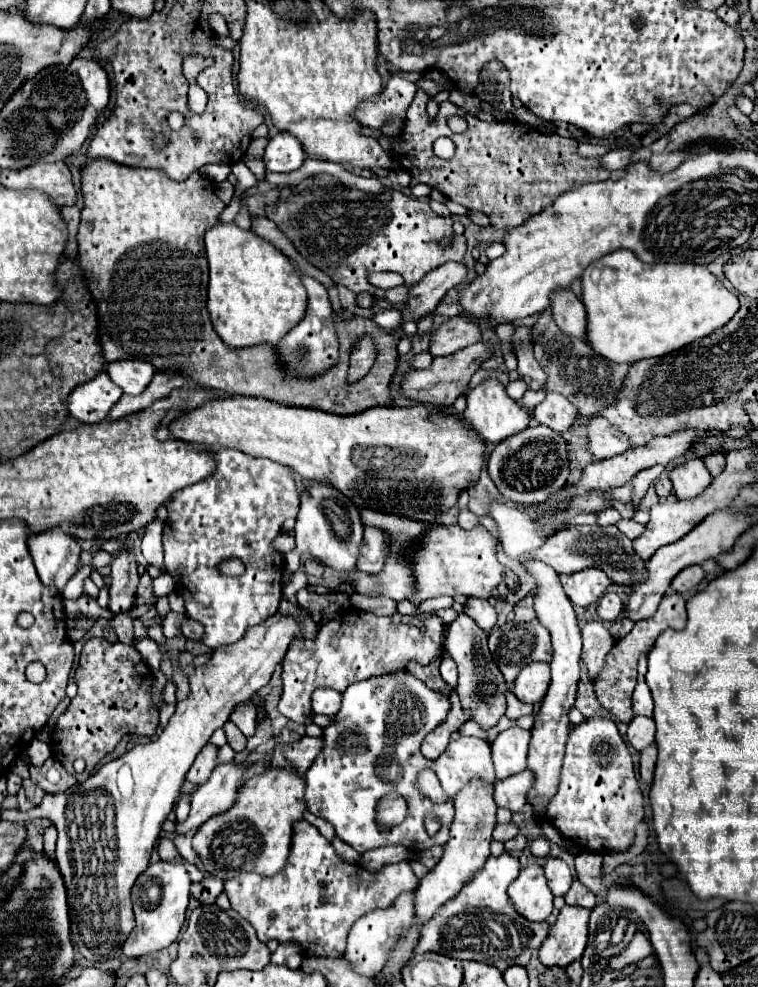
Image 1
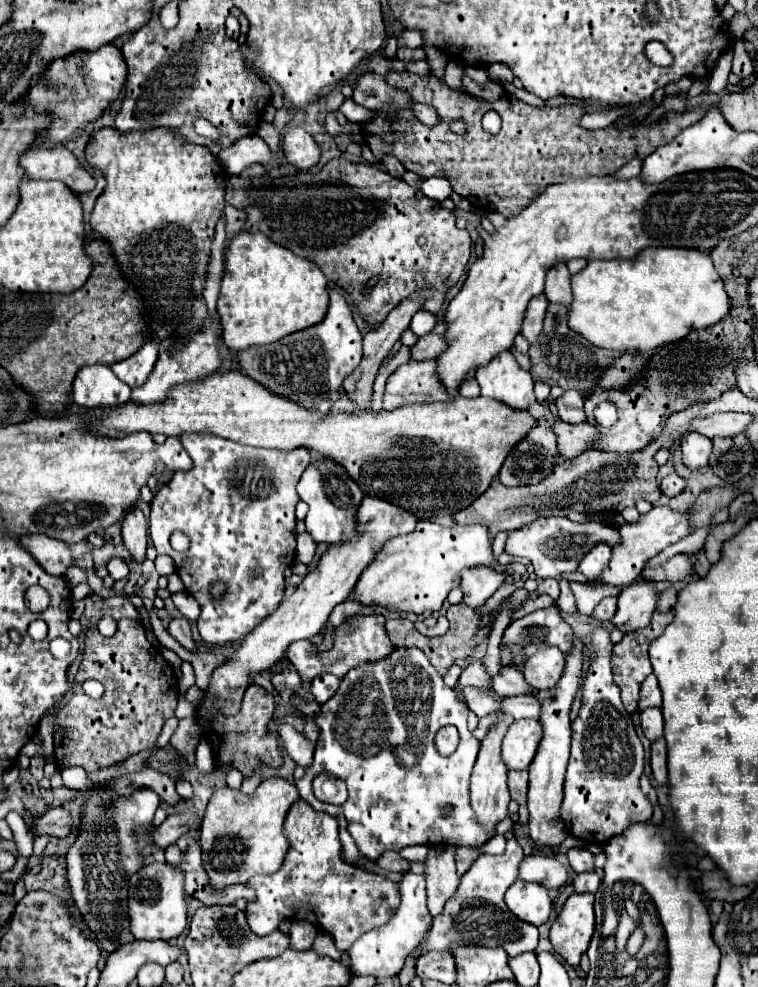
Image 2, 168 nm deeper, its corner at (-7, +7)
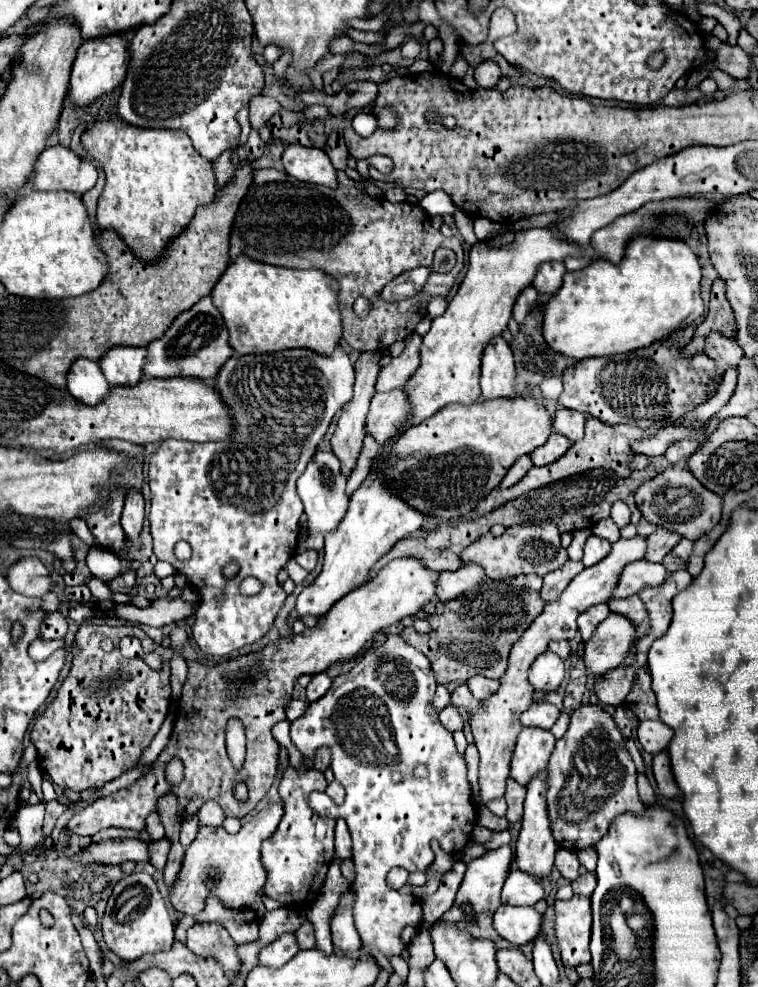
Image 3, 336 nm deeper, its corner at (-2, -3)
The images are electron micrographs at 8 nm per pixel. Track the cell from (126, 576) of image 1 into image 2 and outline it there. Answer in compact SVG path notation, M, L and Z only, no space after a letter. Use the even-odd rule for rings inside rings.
M134 508L122 520L122 540L132 558L140 564L146 558L146 542L148 542L148 524L144 514Z

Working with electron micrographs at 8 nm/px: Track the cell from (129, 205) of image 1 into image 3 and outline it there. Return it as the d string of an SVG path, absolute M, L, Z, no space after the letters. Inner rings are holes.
M121 118L99 120L81 136L83 146L89 154L103 166L107 174L107 184L99 196L97 208L97 224L107 230L113 228L127 242L131 252L139 258L151 260L163 254L165 244L173 240L193 218L195 208L201 204L209 204L217 192L215 172L211 170L211 162L205 160L191 144L189 136L181 130L149 130L149 128L133 128L131 124L121 124Z

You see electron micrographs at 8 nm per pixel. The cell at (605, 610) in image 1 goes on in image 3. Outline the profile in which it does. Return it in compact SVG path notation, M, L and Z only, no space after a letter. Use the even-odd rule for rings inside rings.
M597 604L593 608L587 608L581 616L579 616L579 632L581 632L581 638L587 642L591 638L591 634L595 632L595 628L609 616L609 606L607 604Z

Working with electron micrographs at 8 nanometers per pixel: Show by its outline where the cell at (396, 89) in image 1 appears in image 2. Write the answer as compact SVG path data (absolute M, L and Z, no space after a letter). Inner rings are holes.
M407 30L401 35L402 42L408 46L408 48L417 48L422 45L422 36L419 30Z

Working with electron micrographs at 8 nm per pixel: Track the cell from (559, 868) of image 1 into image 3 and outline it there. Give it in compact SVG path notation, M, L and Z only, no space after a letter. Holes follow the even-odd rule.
M513 870L503 886L501 902L513 906L533 906L543 898L543 886L535 876L529 876L521 870Z

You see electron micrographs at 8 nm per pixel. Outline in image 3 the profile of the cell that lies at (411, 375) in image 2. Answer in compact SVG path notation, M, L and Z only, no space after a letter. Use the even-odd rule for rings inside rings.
M397 388L397 390L375 394L369 410L371 412L367 414L367 420L365 420L367 434L373 436L377 444L383 444L409 418L411 404L405 392Z

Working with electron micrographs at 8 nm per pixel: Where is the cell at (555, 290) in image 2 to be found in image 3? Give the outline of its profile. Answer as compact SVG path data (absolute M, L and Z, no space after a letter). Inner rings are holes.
M545 262L541 268L537 268L537 276L533 280L533 286L543 292L553 296L561 288L561 280L565 274L565 264L563 262Z

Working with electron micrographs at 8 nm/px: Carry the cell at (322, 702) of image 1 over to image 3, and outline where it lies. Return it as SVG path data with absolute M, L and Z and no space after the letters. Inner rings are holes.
M325 672L315 674L315 676L311 678L309 686L307 686L307 700L309 700L309 702L319 700L321 696L325 696L325 692L329 690L329 686L331 686L331 678L325 676Z

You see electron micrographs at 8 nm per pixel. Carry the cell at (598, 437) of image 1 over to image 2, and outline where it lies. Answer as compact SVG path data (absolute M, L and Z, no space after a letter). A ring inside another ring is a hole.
M549 403L549 408L552 410L552 414L556 416L556 424L552 426L552 430L556 432L558 436L558 450L560 450L560 456L564 458L574 458L586 450L592 448L592 442L598 442L600 434L598 434L598 426L590 424L588 420L580 422L580 424L566 424L558 418L556 410L554 409L554 403Z

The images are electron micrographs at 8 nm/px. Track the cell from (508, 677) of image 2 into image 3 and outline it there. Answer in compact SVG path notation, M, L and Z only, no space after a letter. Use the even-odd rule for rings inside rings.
M473 676L465 684L469 686L473 698L477 698L477 700L489 698L499 688L499 680L491 680L491 678L485 678L485 676Z

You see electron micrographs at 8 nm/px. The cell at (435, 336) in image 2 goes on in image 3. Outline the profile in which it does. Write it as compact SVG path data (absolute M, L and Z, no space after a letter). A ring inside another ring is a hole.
M411 334L405 340L405 350L401 352L401 356L393 358L387 366L381 368L375 384L377 392L387 392L405 386L409 376L419 368L419 346L421 346L421 336Z

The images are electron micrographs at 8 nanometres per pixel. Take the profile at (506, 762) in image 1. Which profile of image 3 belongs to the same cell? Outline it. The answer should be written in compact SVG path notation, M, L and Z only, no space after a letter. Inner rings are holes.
M523 728L517 738L515 754L511 760L511 776L519 784L527 786L533 776L537 776L539 772L543 772L547 768L555 742L557 740L549 730Z

